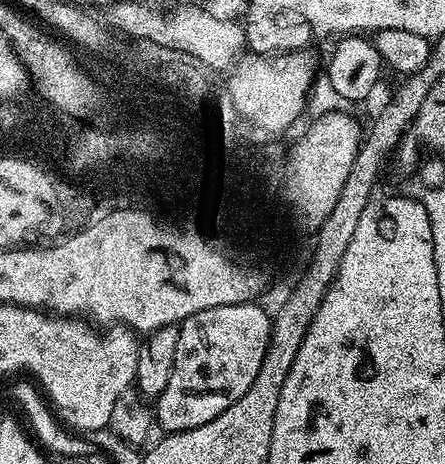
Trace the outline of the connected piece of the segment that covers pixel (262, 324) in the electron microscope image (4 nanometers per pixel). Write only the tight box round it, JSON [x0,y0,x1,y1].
[155,301,271,434]

